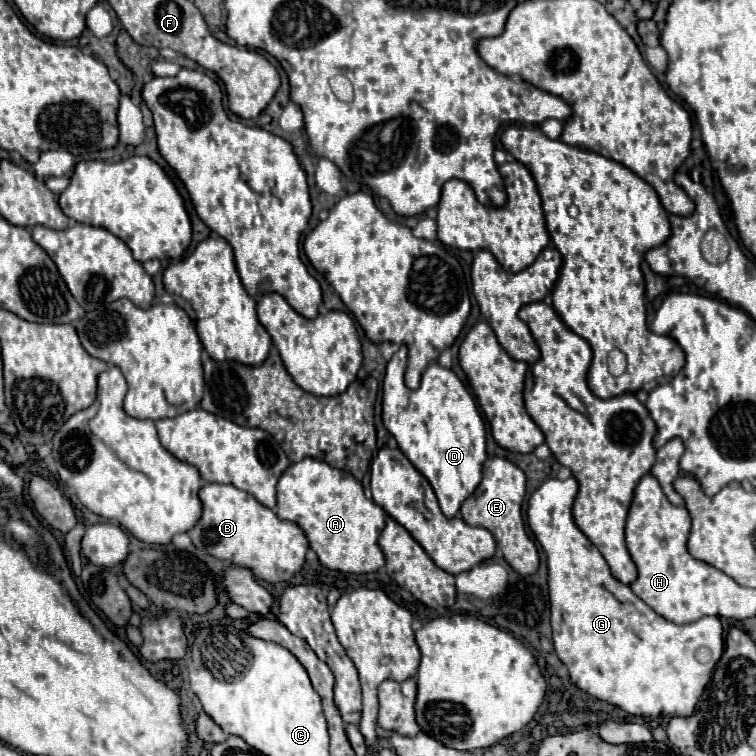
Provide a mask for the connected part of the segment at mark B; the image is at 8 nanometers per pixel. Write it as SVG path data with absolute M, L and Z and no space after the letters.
M205 484L199 492L203 516L189 530L193 544L205 548L211 556L249 568L259 580L283 582L297 574L305 564L309 548L305 532L289 520L281 520L271 508L259 504L251 494L231 484Z

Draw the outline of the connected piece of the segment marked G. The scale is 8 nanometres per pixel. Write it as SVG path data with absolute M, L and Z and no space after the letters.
M571 476L567 480L547 480L545 484L541 484L533 496L529 498L529 510L527 510L527 522L533 530L533 534L537 536L539 544L543 546L545 554L547 554L547 564L549 564L549 602L551 602L551 628L553 628L553 644L555 644L555 652L559 656L559 660L569 668L569 676L573 680L573 684L577 684L581 690L585 690L587 694L599 698L599 700L605 700L621 710L625 710L627 714L633 714L633 716L647 716L647 718L657 718L657 716L691 716L695 712L695 706L705 690L705 686L709 684L711 680L711 674L713 674L713 668L717 664L717 660L721 658L723 654L723 626L721 626L721 620L717 616L703 616L701 620L697 622L691 622L691 624L673 624L665 618L661 618L659 614L655 614L653 608L649 608L641 598L637 598L633 594L633 590L627 586L627 584L621 584L617 578L613 578L611 570L609 570L609 564L605 562L605 558L601 556L601 552L589 542L589 538L577 528L575 520L573 520L573 500L577 496L577 490L579 490L579 484L577 480Z

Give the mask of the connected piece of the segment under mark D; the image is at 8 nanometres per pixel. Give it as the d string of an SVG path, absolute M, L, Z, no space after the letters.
M401 345L387 362L383 380L383 424L395 436L411 464L431 482L443 514L453 518L461 502L471 496L481 482L481 468L487 458L485 424L461 378L437 362L423 372L421 386L409 390L403 382L407 356L407 347Z

